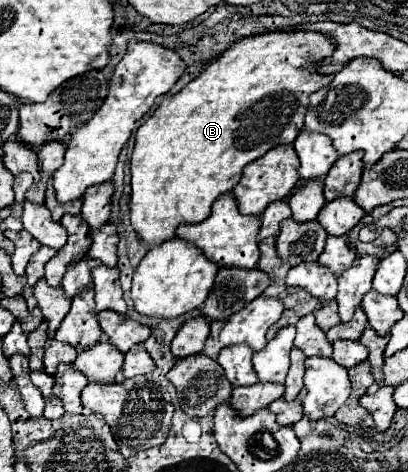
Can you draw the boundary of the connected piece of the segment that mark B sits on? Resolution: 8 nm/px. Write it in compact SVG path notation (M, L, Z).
M272 31L244 37L228 47L218 59L212 59L182 91L166 97L154 115L138 127L130 159L132 193L128 215L138 239L144 245L154 247L170 241L176 235L178 225L208 219L214 199L238 185L244 165L262 157L276 145L292 143L302 129L304 107L308 107L310 93L330 83L330 77L322 77L314 67L318 59L332 51L334 43L326 35L312 31Z

